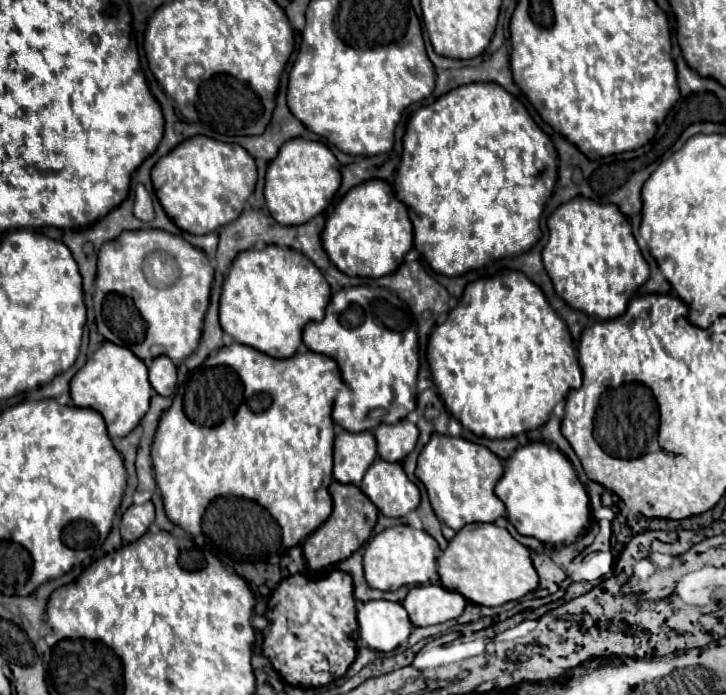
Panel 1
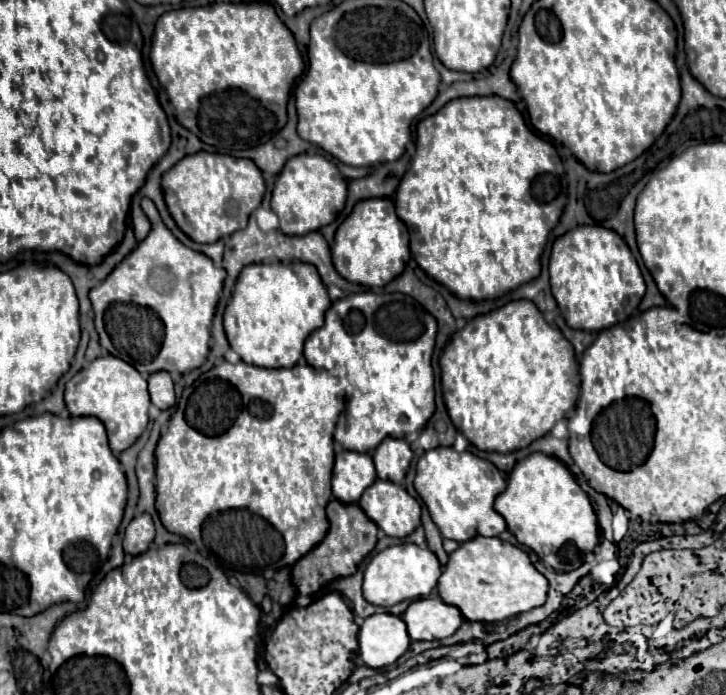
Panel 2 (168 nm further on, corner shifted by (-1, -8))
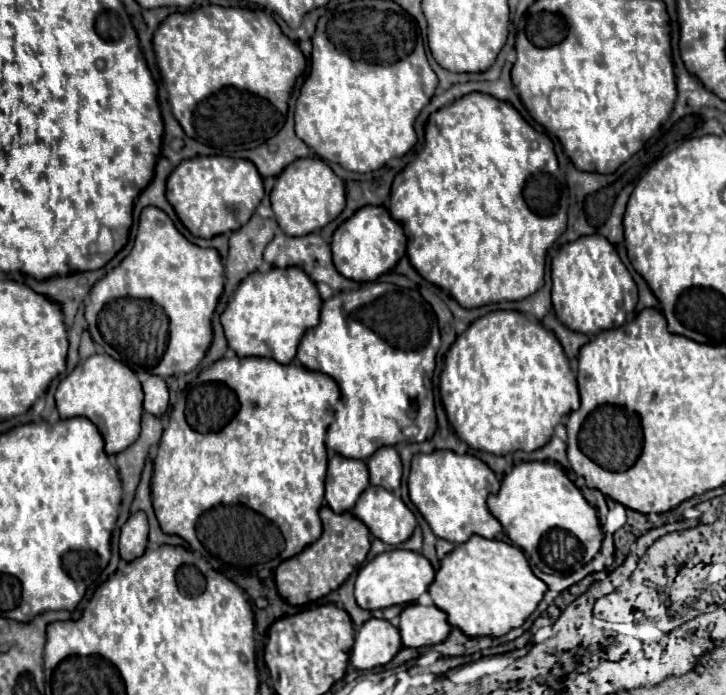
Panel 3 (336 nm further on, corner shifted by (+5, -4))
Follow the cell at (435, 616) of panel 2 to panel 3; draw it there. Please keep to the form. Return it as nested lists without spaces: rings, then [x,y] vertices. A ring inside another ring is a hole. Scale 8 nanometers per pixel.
[[[409,604],[401,612],[399,632],[403,638],[403,646],[427,646],[439,644],[447,638],[451,624],[447,622],[447,614],[437,606],[421,606]]]

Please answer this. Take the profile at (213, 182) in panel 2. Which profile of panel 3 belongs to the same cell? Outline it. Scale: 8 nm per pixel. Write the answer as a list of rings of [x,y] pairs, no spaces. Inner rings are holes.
[[[195,156],[183,160],[167,178],[167,200],[193,236],[213,238],[239,230],[255,212],[265,190],[261,174],[249,160],[227,156]]]

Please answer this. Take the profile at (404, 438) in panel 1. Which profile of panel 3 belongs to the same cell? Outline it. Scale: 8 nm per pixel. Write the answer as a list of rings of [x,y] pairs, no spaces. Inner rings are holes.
[[[381,446],[367,460],[369,482],[387,490],[397,490],[401,484],[401,458],[395,446]]]

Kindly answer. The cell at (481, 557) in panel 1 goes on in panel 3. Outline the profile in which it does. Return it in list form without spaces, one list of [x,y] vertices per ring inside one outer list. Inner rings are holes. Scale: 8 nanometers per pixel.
[[[477,534],[443,558],[429,586],[435,606],[447,614],[451,626],[463,628],[467,636],[503,636],[519,628],[535,612],[545,592],[547,584],[533,574],[521,548]]]

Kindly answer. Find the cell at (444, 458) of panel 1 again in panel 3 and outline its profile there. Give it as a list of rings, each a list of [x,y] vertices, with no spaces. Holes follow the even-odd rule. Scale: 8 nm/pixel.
[[[433,450],[431,454],[415,454],[409,474],[409,496],[421,516],[427,520],[435,536],[453,544],[467,542],[473,534],[495,538],[501,532],[499,520],[487,510],[487,496],[499,490],[493,470],[471,454],[455,454],[451,450]]]

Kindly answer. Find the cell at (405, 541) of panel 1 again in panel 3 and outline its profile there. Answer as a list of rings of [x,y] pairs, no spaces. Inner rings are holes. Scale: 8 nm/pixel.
[[[401,548],[389,550],[375,556],[371,562],[359,568],[355,580],[355,598],[357,604],[367,610],[379,610],[393,604],[409,604],[415,602],[423,592],[427,592],[433,576],[435,570],[423,554],[413,550],[401,550]]]

